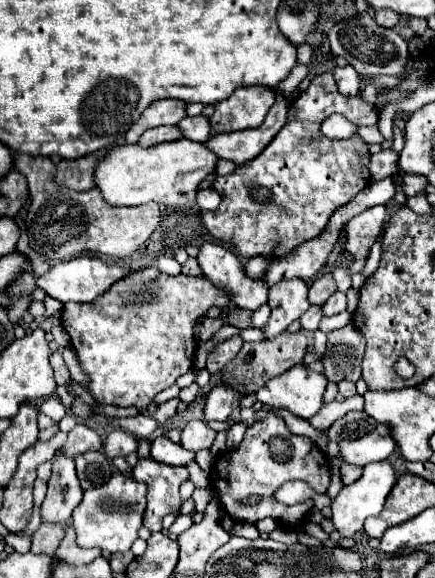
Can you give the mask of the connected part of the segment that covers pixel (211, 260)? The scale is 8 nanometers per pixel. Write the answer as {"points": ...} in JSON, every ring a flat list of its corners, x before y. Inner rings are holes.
{"points":[[204,243,198,253,198,263,204,277,218,289,230,295,230,301,242,309,256,311,268,301,268,285,262,279,246,275,238,257,214,243]]}

